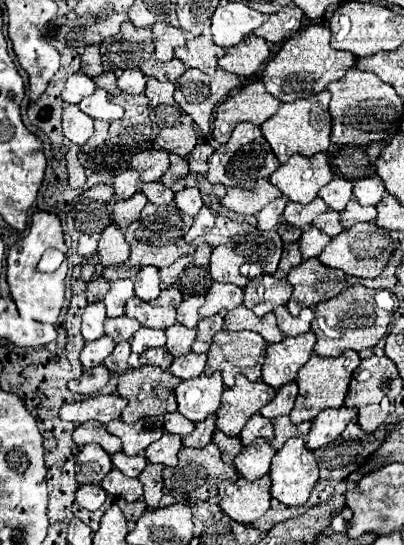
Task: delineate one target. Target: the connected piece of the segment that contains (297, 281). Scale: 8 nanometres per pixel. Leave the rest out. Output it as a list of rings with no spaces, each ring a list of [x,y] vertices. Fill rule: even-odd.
[[[308,259],[292,267],[286,279],[294,287],[286,307],[292,315],[298,315],[304,307],[314,307],[320,301],[336,297],[344,289],[346,275],[340,269],[322,267],[318,259]]]

